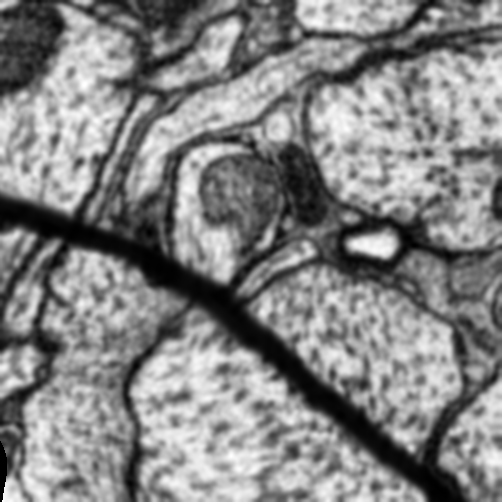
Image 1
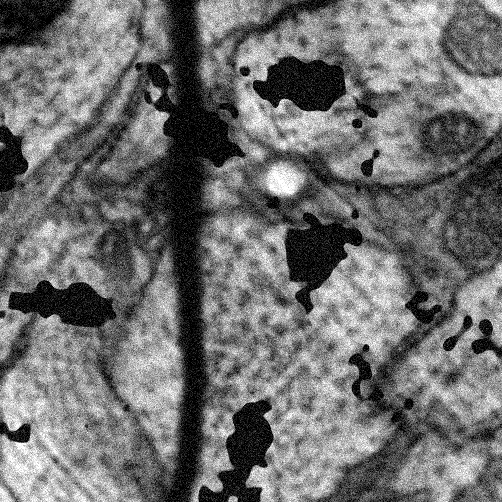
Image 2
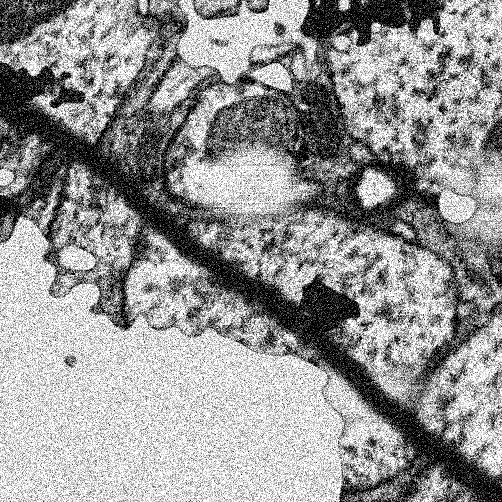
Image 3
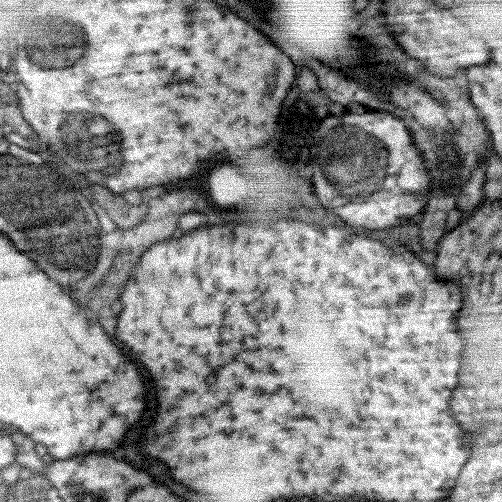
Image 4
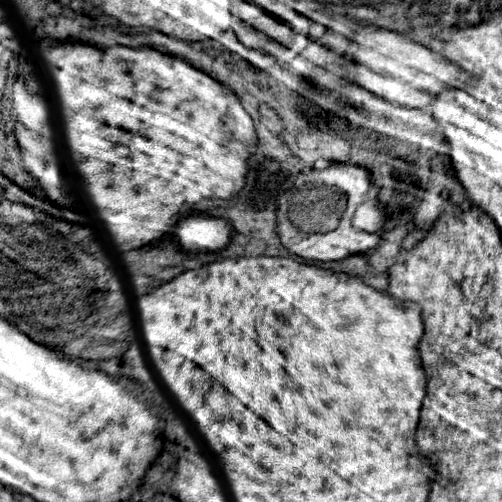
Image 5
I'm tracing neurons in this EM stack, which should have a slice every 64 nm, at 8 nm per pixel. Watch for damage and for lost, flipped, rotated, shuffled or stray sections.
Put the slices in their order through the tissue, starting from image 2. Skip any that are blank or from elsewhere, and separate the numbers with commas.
2, 1, 3, 4, 5

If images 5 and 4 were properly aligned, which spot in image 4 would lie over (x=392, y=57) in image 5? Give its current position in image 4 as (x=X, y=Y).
(x=436, y=31)

